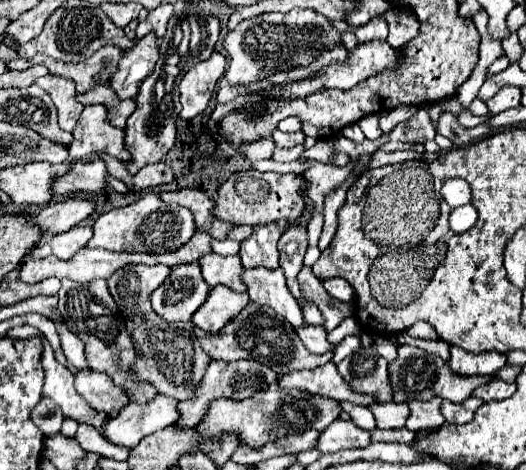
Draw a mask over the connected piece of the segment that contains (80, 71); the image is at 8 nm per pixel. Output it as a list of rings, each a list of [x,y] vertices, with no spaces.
[[[105,45],[91,59],[81,61],[81,63],[61,63],[47,55],[37,55],[37,63],[45,63],[49,73],[53,75],[71,79],[75,83],[77,93],[85,93],[93,85],[109,83],[109,77],[113,75],[113,69],[117,67],[121,53],[123,51],[113,45]]]

